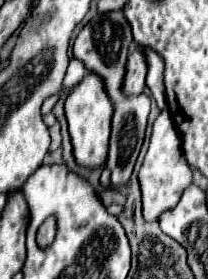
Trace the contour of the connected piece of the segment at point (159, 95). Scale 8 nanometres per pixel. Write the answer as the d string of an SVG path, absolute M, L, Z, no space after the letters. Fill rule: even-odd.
M141 47L147 53L147 87L151 89L153 99L157 101L159 109L167 107L165 101L165 85L163 85L163 57L155 53L151 47Z

